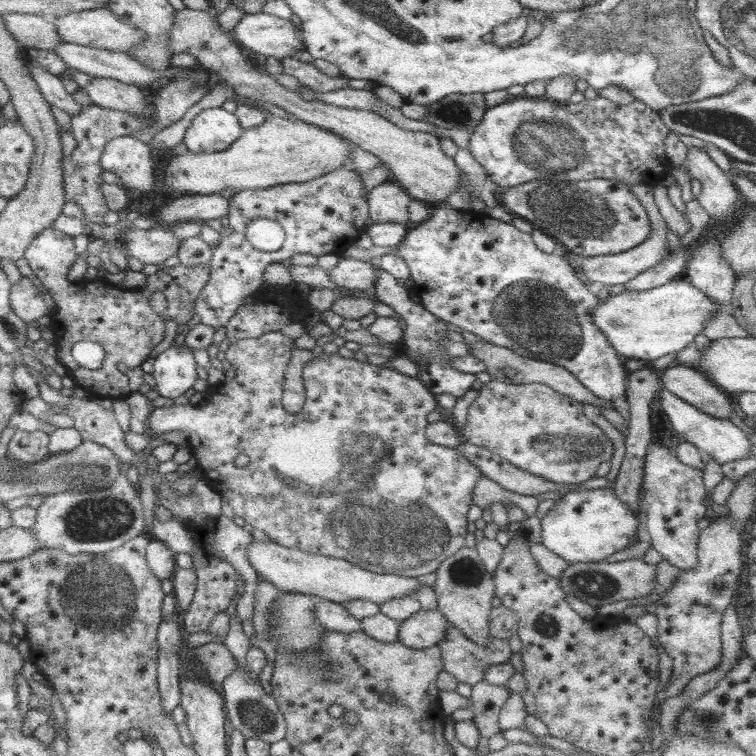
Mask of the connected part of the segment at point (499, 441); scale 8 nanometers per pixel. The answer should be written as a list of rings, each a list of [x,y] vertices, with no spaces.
[[[490,380],[488,384],[482,384],[476,400],[468,407],[463,436],[466,441],[499,454],[510,464],[534,476],[554,483],[582,484],[592,479],[598,466],[610,460],[614,452],[612,441],[604,431],[583,414],[583,405],[546,384],[506,384],[500,380]]]

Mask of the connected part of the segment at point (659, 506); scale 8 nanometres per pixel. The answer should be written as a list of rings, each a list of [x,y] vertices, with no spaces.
[[[653,441],[646,455],[643,472],[640,498],[644,502],[644,525],[651,548],[660,552],[664,560],[679,570],[694,568],[700,532],[696,523],[706,514],[710,493],[703,484],[703,471],[684,464],[668,448]]]

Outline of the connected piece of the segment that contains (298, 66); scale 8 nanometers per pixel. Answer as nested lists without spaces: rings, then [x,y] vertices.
[[[293,57],[280,60],[284,73],[298,79],[300,84],[315,92],[330,92],[348,87],[350,78],[347,76],[330,77],[320,72],[312,63],[302,62]]]

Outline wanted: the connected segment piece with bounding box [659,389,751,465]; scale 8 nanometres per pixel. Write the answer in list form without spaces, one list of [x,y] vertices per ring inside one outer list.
[[[664,389],[659,392],[659,397],[660,406],[672,423],[673,431],[678,432],[680,438],[701,448],[704,453],[713,456],[718,464],[722,465],[725,462],[732,462],[732,460],[738,460],[738,458],[751,456],[751,442],[747,434],[729,420],[710,418],[710,416],[700,412],[698,408],[686,404],[678,396]]]

